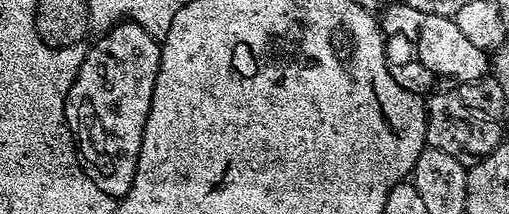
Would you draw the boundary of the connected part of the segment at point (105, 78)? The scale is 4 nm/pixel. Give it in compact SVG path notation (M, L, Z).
M120 22L88 47L87 56L77 70L77 78L67 91L65 118L72 136L75 137L85 174L89 174L89 178L93 178L93 182L101 190L105 190L105 194L116 198L122 198L126 194L137 170L141 138L153 98L153 86L157 82L160 47L160 41L152 38L141 26Z

